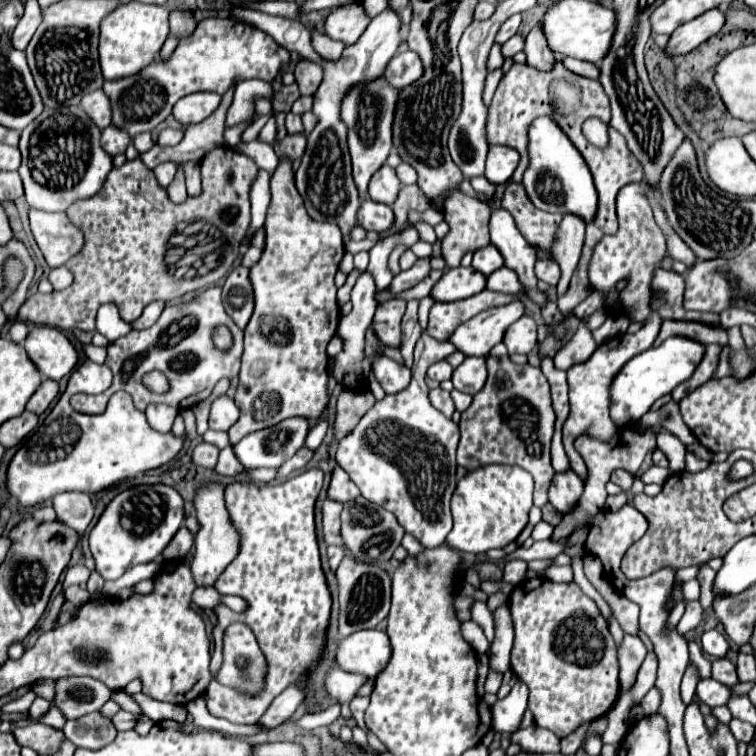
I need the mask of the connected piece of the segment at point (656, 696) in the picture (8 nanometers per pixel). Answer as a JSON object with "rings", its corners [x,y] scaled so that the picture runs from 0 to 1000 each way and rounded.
{"rings":[[[862,910],[847,929],[853,946],[860,946],[869,942],[872,933],[874,930],[874,921],[869,911]]]}

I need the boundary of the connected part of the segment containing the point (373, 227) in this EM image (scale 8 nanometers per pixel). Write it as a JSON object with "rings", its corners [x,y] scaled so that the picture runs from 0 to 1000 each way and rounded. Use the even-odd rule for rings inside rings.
{"rings":[[[483,263],[478,269],[478,274],[475,274],[472,295],[483,306],[507,308],[509,303],[515,303],[520,298],[520,279],[517,279],[515,271],[507,271],[507,269],[496,269],[491,263]]]}

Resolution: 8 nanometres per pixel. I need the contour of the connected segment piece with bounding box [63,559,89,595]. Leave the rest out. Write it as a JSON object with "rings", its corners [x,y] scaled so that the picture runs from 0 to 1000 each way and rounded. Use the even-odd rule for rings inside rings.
{"rings":[[[107,739],[104,747],[97,747],[89,753],[86,766],[83,766],[83,787],[91,774],[107,774],[107,771],[115,771],[115,766],[118,766],[118,753],[110,747],[110,739]]]}

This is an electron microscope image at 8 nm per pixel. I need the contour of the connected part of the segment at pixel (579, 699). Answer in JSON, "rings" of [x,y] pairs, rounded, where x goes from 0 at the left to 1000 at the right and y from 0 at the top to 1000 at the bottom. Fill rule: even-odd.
{"rings":[[[718,763],[694,766],[673,787],[673,806],[681,824],[681,851],[676,885],[700,909],[700,938],[708,959],[731,967],[739,978],[758,970],[769,956],[798,948],[813,930],[816,911],[816,858],[795,808],[769,784],[761,771],[731,771]]]}

